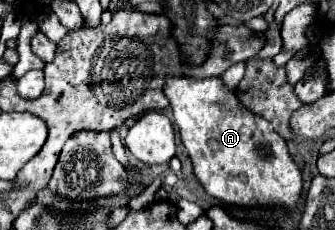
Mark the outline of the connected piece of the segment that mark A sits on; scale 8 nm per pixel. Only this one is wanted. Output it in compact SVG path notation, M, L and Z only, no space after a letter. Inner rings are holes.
M167 76L165 96L171 102L173 118L193 162L195 176L207 194L237 208L293 208L299 202L303 190L301 170L289 156L285 140L265 118L245 110L237 96L223 86L221 78L193 80Z

